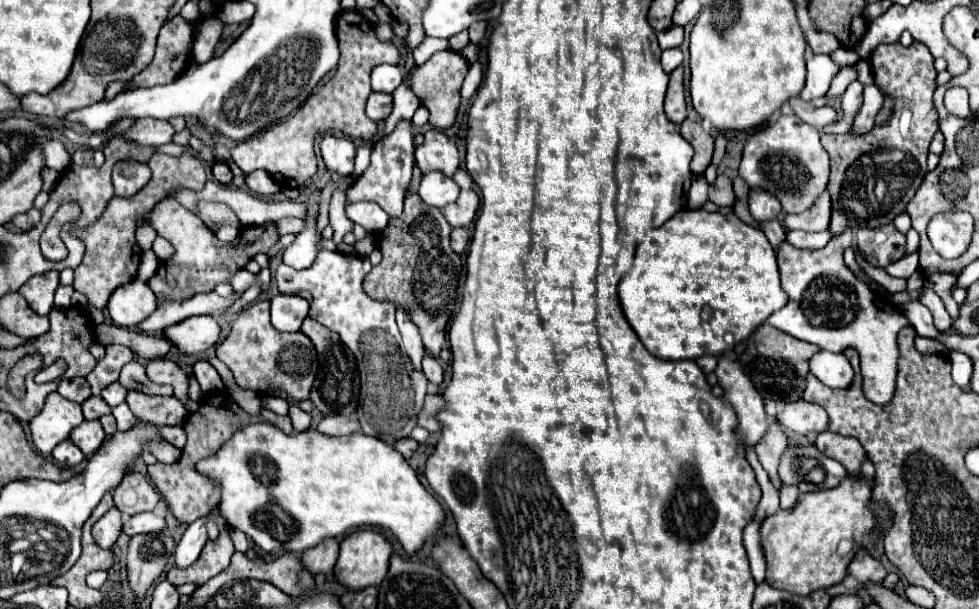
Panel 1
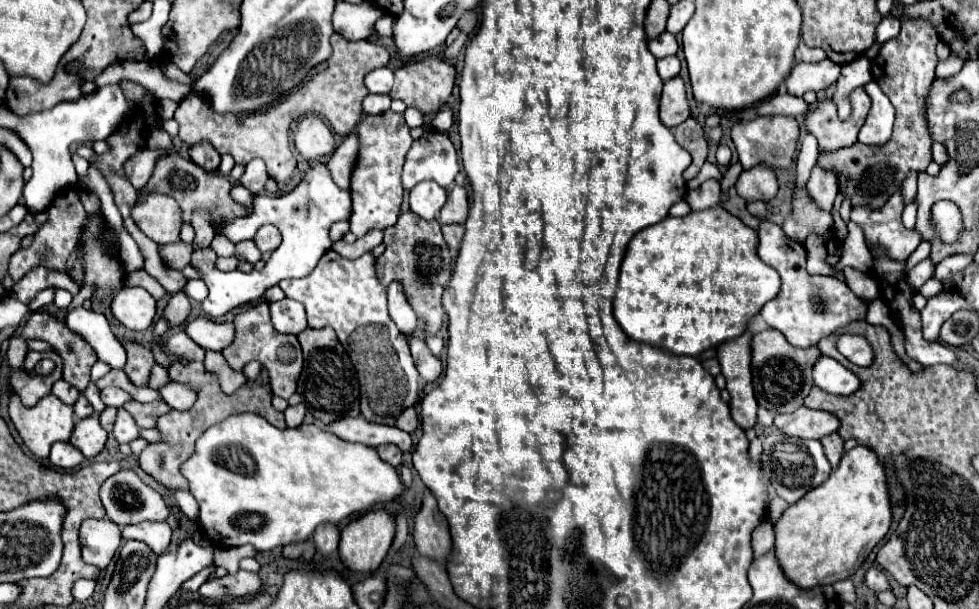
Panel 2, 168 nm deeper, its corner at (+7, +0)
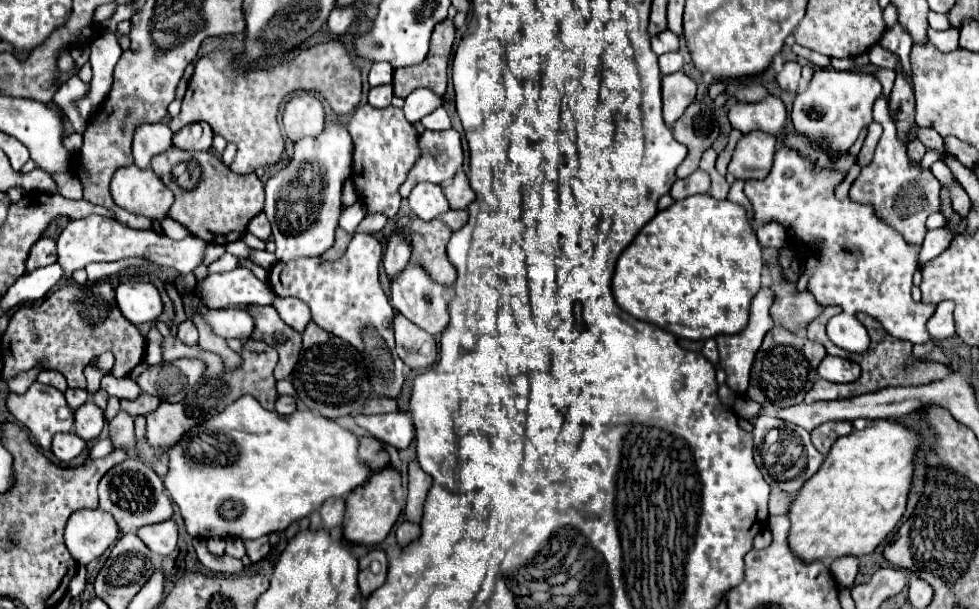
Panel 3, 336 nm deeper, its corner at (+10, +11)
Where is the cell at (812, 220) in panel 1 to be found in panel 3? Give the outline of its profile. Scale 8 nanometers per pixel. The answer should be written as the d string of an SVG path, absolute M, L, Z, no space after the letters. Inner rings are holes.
M818 70L810 86L794 98L792 124L798 134L802 134L812 148L826 154L844 154L858 140L860 132L872 122L872 104L882 94L880 82L862 70L838 72L838 70Z

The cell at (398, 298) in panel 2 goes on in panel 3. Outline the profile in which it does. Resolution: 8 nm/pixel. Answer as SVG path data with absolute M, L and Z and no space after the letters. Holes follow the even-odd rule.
M394 232L388 240L388 248L382 260L388 278L394 280L408 266L408 260L410 260L410 242L402 232Z

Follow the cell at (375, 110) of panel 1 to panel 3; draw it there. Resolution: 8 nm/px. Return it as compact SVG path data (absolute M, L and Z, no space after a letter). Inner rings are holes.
M386 84L386 86L376 86L376 88L370 88L368 92L368 102L376 108L386 108L392 100L392 84Z

